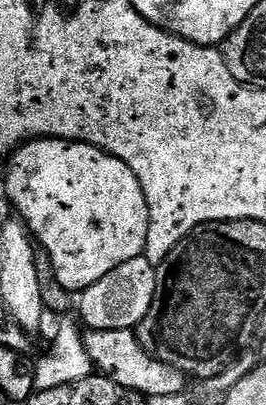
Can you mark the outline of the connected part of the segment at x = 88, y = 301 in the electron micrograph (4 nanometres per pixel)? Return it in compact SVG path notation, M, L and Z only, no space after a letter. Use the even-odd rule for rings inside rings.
M147 256L129 259L129 263L121 263L121 267L109 271L105 279L97 279L97 283L93 283L78 294L78 320L87 329L101 331L135 329L143 322L145 315L149 315L160 288L161 282L156 266L149 263Z

